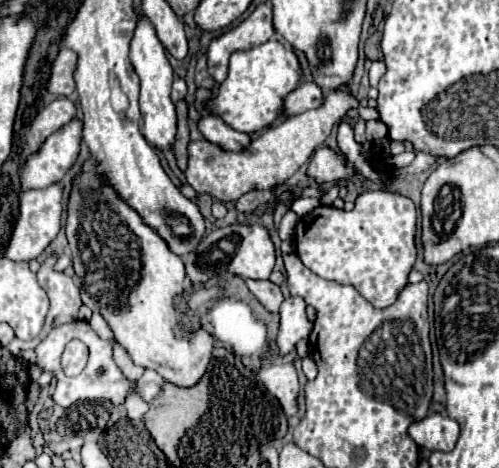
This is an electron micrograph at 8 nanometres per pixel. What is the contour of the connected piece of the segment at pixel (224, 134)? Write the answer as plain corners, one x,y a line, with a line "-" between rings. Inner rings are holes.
204,116
198,122
200,132
204,134
204,138
216,146
220,146
222,150
230,150
230,152
242,152
246,146
250,146
250,136
244,132
236,132
232,130
228,124
224,124
222,120
218,120
218,116

